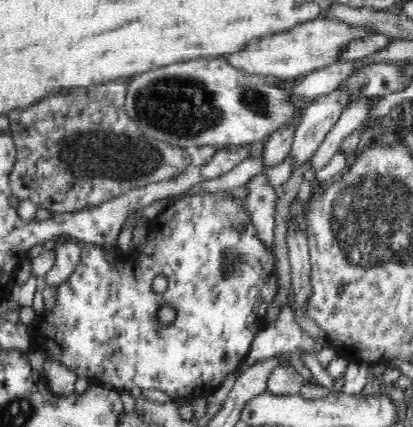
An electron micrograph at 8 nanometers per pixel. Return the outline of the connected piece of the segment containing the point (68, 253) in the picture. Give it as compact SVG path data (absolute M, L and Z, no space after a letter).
M80 241L77 244L65 242L54 247L56 260L53 267L41 277L44 286L51 286L57 289L74 272L80 260Z

